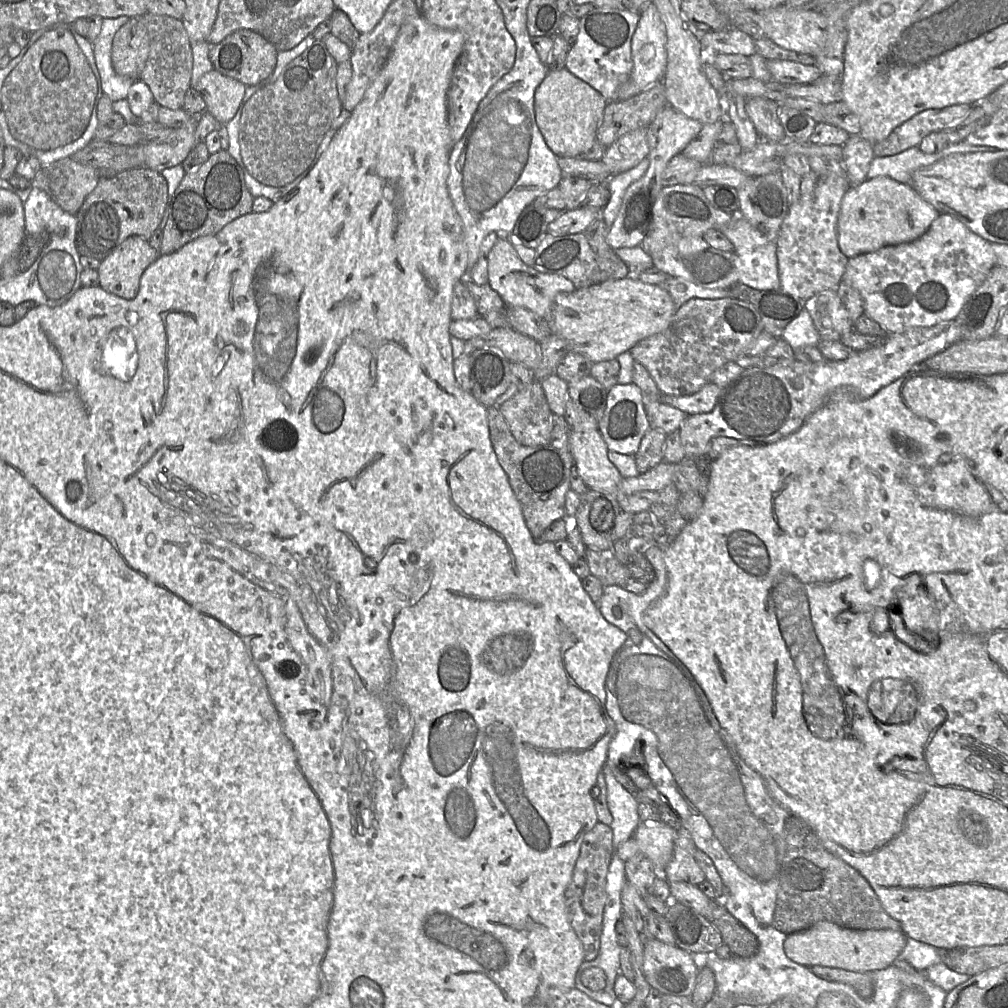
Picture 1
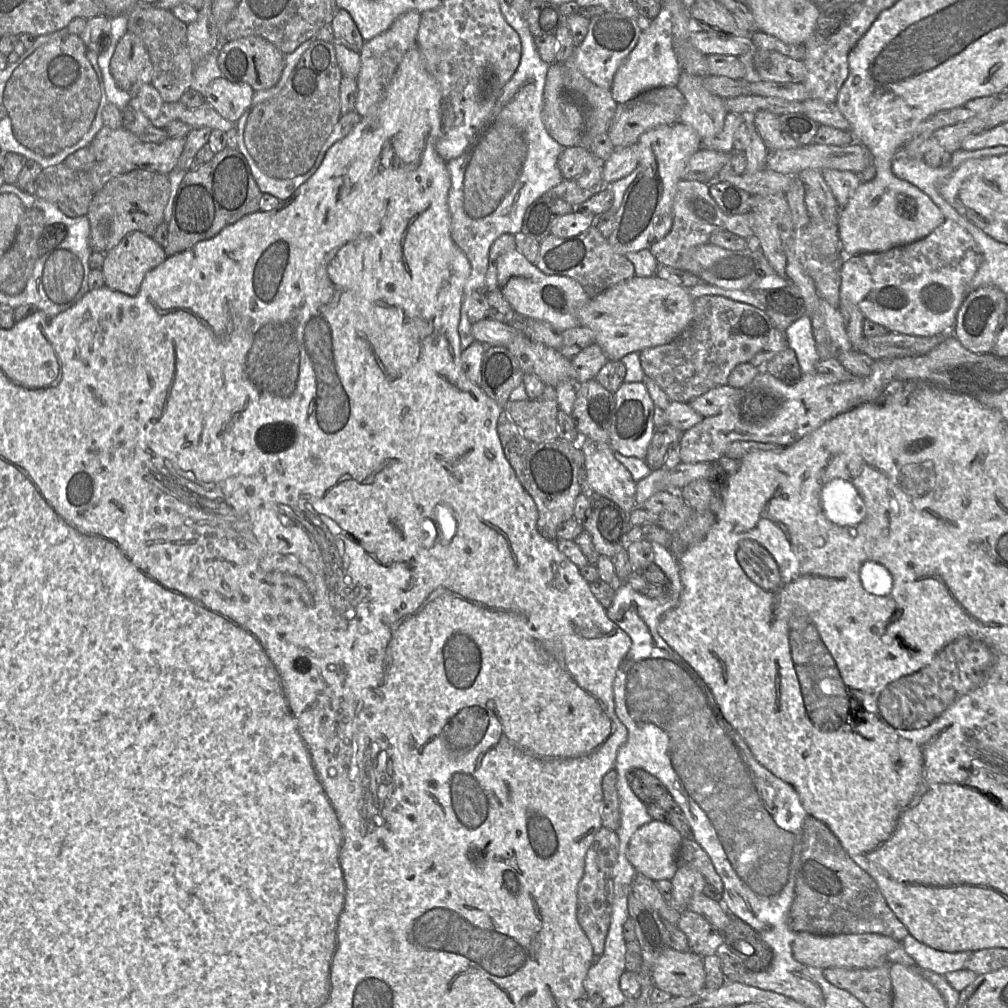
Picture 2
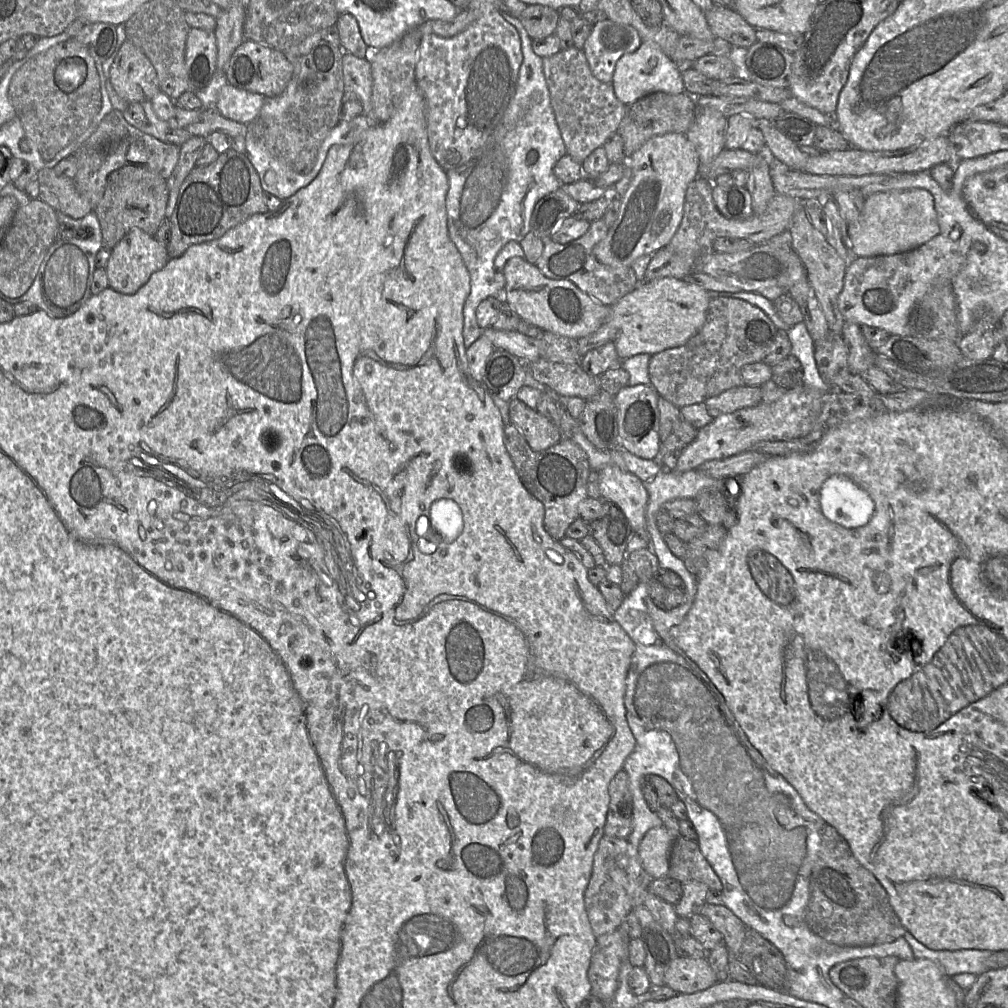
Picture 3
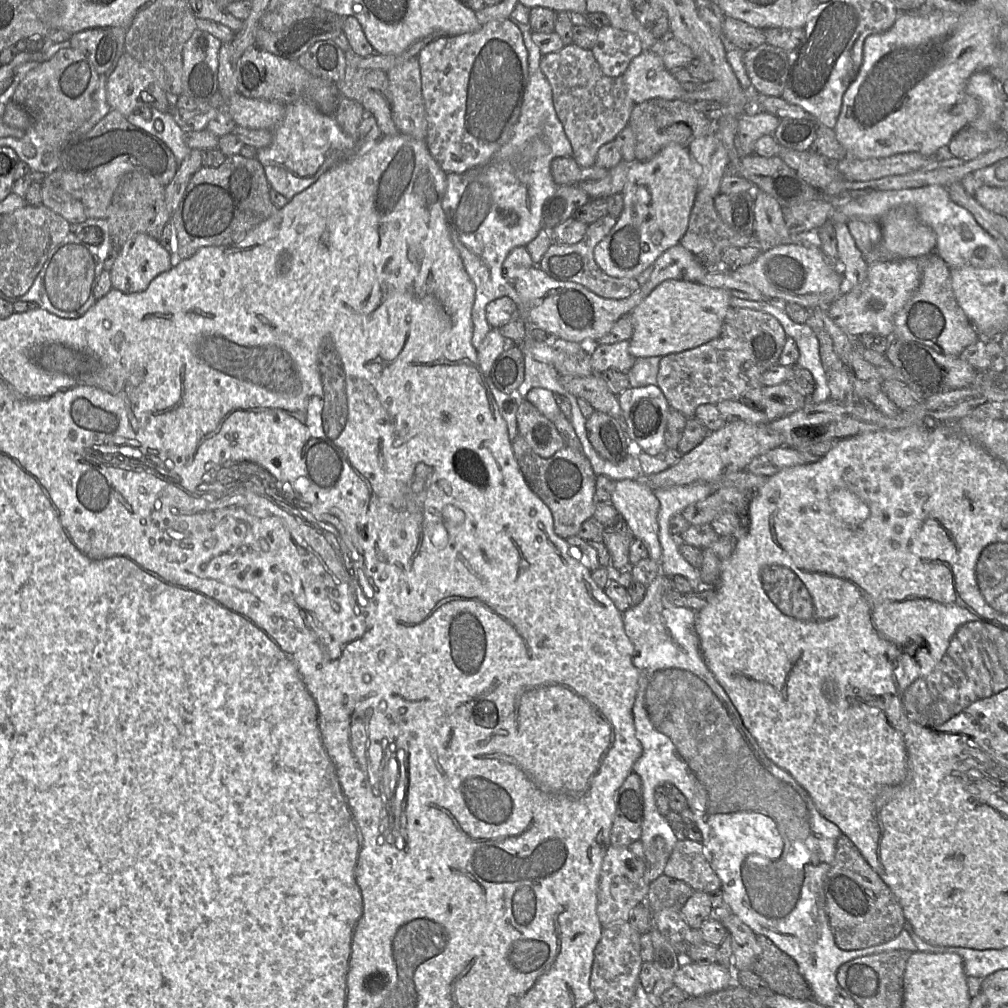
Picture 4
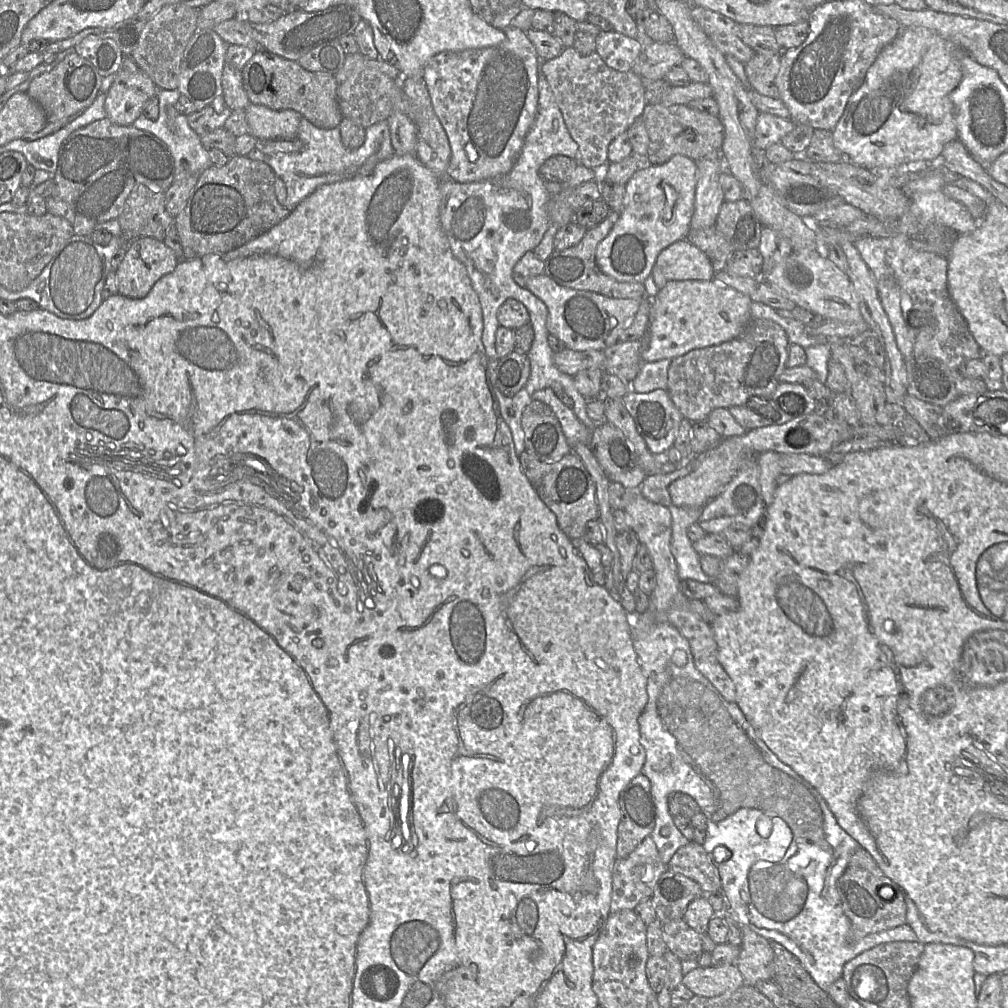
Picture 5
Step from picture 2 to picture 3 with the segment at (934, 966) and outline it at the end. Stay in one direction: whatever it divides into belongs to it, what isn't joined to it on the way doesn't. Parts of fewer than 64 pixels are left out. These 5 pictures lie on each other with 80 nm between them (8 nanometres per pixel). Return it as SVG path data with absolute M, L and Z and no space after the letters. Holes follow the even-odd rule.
M906 930L904 937L912 948L915 958L929 959L937 963L950 977L961 973L973 973L978 976L987 971L996 970L987 968L987 960L995 951L978 949L932 950L919 942L908 930Z

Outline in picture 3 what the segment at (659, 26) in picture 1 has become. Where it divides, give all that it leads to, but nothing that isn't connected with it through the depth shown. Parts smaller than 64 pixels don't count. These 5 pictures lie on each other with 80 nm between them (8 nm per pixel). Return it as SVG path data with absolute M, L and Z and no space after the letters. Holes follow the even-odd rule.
M642 41L633 53L622 56L615 67L612 85L615 95L625 105L655 92L681 94L685 92L679 65L653 41Z

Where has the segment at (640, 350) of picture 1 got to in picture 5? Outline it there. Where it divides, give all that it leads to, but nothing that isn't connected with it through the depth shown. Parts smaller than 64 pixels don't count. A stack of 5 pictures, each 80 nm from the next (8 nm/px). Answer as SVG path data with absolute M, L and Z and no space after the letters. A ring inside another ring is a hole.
M751 318L737 338L672 359L666 391L684 418L692 424L706 421L716 408L745 406L751 397L771 396L787 368L789 346L786 332L777 323Z

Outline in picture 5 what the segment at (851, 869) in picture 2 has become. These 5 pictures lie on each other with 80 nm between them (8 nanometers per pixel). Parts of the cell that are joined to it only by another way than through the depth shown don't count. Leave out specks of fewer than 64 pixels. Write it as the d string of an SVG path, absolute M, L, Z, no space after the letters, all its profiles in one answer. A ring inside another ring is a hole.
M862 847L853 853L849 864L837 884L841 904L849 918L855 941L863 937L893 929L906 923L906 893L887 877L872 856Z

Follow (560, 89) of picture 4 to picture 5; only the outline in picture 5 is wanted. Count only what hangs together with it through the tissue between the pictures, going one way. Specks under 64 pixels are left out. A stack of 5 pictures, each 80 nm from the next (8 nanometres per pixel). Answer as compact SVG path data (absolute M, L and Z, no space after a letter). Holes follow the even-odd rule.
M574 47L564 48L562 53L548 61L541 61L541 70L551 87L556 103L563 115L565 124L579 147L579 165L597 171L607 167L608 147L621 133L641 117L647 105L645 82L632 70L620 72L606 65L598 53L582 55Z

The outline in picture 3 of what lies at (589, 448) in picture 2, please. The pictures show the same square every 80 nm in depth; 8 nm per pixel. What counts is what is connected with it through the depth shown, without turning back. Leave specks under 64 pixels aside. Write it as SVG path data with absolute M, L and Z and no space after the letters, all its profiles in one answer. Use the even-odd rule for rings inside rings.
M607 465L598 471L598 486L601 499L622 511L634 533L647 537L648 493L644 482L627 470Z

